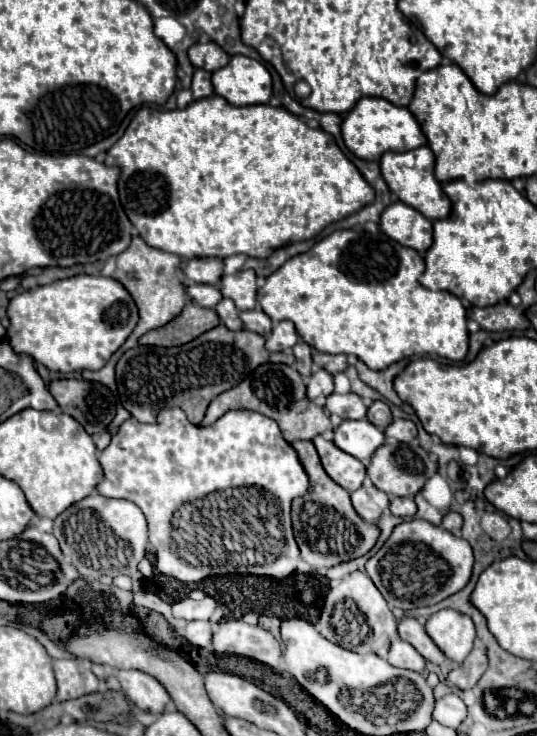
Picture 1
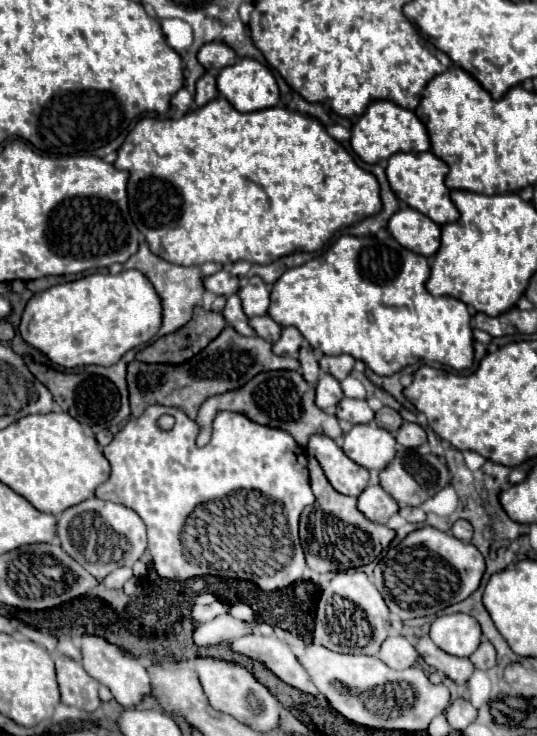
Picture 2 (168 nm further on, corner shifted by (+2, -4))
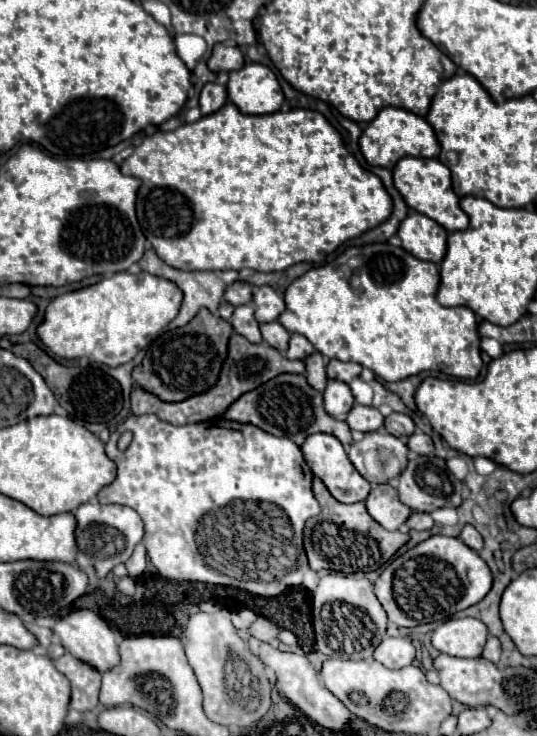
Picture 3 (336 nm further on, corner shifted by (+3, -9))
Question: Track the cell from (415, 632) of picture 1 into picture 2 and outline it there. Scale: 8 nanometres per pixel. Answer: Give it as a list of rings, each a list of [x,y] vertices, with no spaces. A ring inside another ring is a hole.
[[[418,636],[414,648],[418,650],[418,654],[424,658],[424,662],[432,668],[436,668],[438,672],[444,672],[450,680],[454,682],[466,682],[470,678],[470,674],[474,672],[472,662],[468,658],[456,658],[446,654],[444,650],[440,650],[428,636]]]

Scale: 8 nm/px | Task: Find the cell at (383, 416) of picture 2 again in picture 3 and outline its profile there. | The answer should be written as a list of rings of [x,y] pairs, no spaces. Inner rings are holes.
[[[393,412],[385,418],[385,429],[395,437],[407,439],[414,432],[415,423],[408,415]]]

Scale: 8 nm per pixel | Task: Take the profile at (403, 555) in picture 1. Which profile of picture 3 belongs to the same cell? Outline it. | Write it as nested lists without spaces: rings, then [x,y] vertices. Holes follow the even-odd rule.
[[[433,535],[393,559],[393,563],[375,581],[375,595],[391,623],[399,627],[417,627],[421,623],[445,621],[479,603],[489,593],[491,583],[491,569],[477,551],[467,547],[459,537]]]

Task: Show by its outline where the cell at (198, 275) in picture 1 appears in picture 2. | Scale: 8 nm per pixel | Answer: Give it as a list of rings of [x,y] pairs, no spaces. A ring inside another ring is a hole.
[[[218,270],[210,276],[204,276],[202,278],[202,284],[206,290],[214,292],[214,294],[220,294],[220,296],[230,296],[230,294],[236,294],[238,288],[240,288],[240,278],[238,276],[232,276],[230,272],[226,270]]]

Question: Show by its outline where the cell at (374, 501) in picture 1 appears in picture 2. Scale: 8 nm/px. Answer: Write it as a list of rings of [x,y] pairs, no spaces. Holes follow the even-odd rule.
[[[368,486],[358,496],[358,510],[368,520],[384,524],[392,514],[398,512],[398,502],[394,502],[394,498],[380,486]]]

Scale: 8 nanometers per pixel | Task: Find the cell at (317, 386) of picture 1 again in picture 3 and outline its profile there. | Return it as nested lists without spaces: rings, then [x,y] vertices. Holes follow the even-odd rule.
[[[329,381],[323,397],[325,397],[327,413],[337,419],[345,419],[353,407],[353,401],[355,401],[349,385],[343,381]]]

